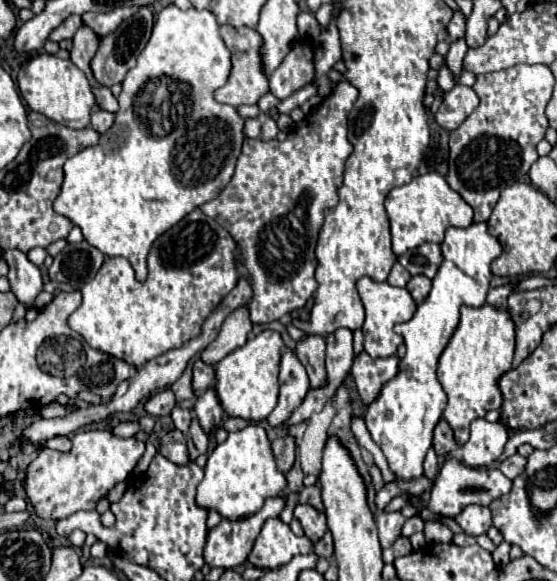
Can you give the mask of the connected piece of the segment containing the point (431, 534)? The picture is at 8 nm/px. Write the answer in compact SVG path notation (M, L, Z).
M427 521L423 535L425 535L427 543L449 543L453 539L451 529L443 523L437 523L437 521Z

